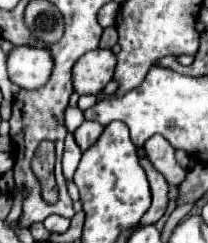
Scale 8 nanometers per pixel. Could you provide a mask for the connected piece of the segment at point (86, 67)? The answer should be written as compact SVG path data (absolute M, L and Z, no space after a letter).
M109 49L85 53L73 65L73 89L79 95L97 95L113 79L117 57Z

